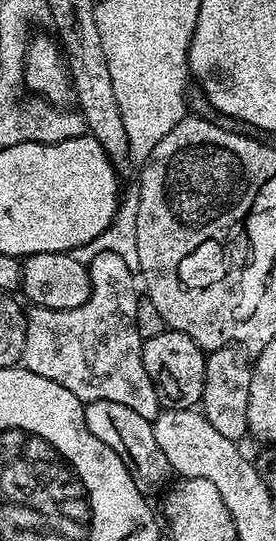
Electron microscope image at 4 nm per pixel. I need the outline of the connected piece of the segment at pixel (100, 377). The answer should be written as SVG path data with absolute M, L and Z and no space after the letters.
M103 253L87 262L92 293L82 307L73 309L37 309L27 314L26 347L22 358L23 368L34 375L42 375L42 379L50 379L58 383L58 387L66 387L70 395L80 402L109 401L122 403L122 407L130 407L130 411L138 411L142 419L155 421L162 411L162 402L156 394L154 383L150 383L150 375L146 375L146 367L142 367L142 344L138 335L138 327L134 323L134 311L138 311L138 281L134 271L126 267L126 262L113 253Z

